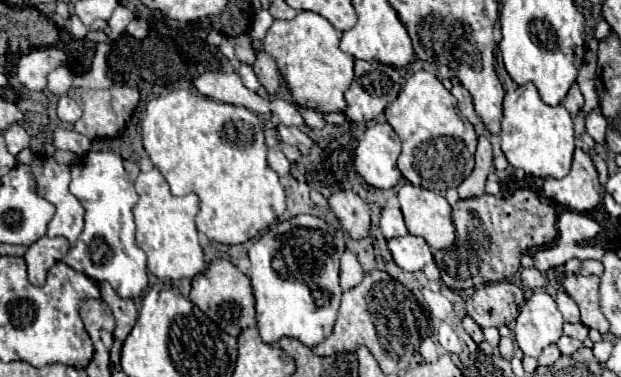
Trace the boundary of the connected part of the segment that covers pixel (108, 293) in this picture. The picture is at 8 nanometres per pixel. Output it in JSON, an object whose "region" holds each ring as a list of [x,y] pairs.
{"region":[[[101,283],[99,285],[101,289],[101,297],[103,301],[111,307],[113,315],[115,315],[115,321],[117,321],[117,327],[115,327],[115,343],[111,347],[111,357],[119,359],[121,357],[121,345],[125,341],[125,337],[129,335],[129,331],[133,329],[135,321],[137,321],[137,315],[139,315],[139,309],[135,307],[135,303],[131,299],[123,299],[119,297],[113,287],[109,287],[109,283]]]}

